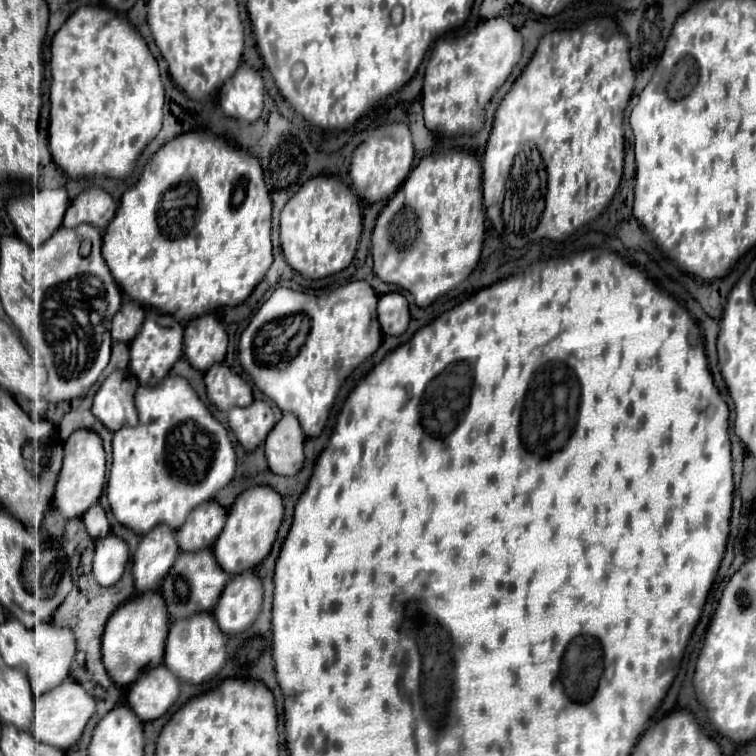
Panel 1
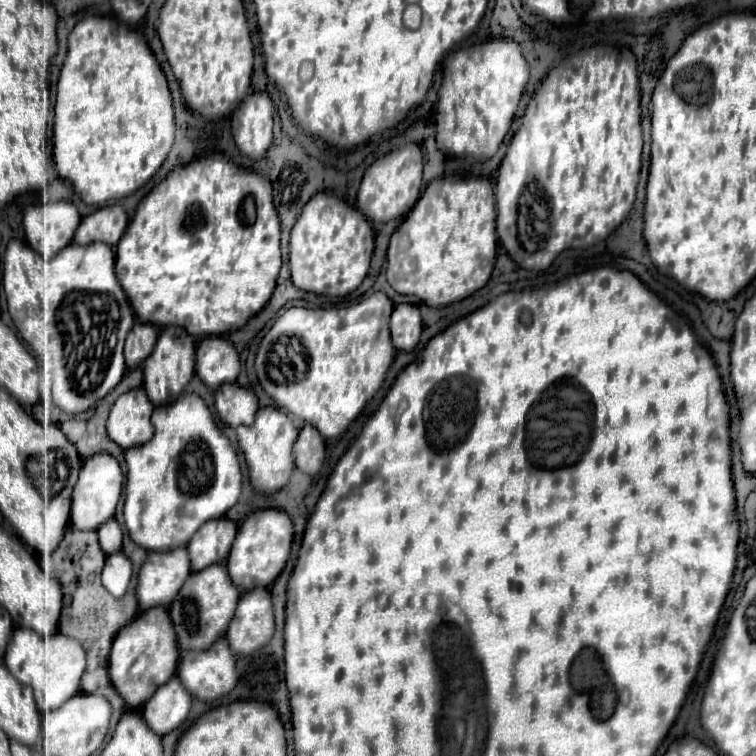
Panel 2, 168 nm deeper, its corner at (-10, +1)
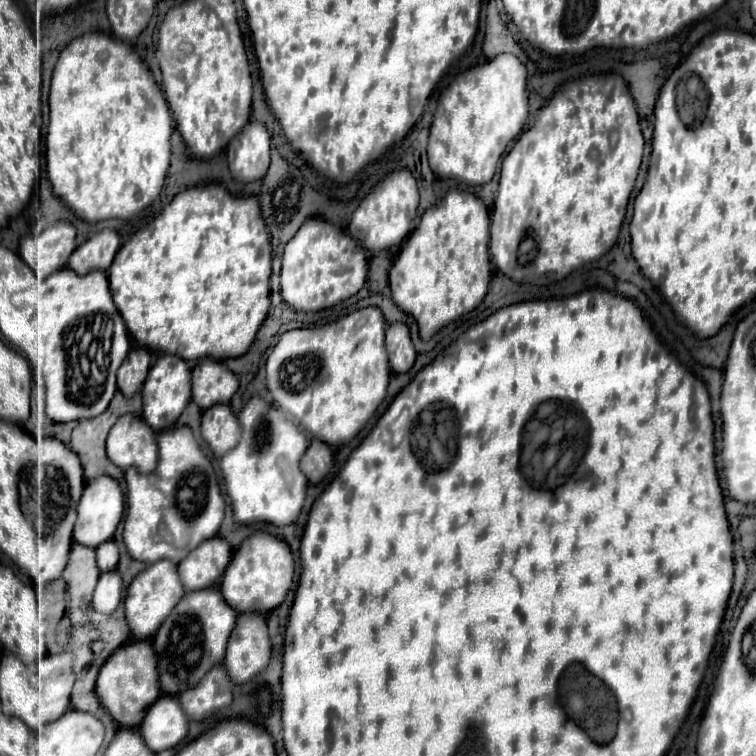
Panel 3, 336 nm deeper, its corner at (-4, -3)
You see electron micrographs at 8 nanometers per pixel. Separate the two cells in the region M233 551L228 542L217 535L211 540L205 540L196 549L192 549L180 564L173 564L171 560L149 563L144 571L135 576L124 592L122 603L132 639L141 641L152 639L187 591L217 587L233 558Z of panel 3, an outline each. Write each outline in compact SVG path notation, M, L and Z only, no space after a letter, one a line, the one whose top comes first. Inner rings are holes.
M219 535L192 549L192 552L177 564L179 578L185 591L217 587L233 558L233 551L228 542Z
M171 560L149 563L144 571L135 576L124 592L122 603L132 639L141 641L152 639L164 620L167 620L172 609L180 603L186 593L187 591L179 578L177 564L173 564Z

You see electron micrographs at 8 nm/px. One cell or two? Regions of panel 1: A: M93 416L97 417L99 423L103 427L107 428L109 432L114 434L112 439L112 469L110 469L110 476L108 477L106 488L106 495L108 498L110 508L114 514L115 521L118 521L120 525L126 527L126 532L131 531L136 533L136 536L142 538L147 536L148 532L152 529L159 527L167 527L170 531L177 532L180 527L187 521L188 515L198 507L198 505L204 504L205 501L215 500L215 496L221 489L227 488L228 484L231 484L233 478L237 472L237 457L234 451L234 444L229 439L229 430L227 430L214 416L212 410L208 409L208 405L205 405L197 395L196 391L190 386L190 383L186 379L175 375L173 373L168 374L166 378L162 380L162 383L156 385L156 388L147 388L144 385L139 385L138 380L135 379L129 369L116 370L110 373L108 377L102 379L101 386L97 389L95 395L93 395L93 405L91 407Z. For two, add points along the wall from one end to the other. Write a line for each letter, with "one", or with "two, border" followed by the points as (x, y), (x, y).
A: two, border (139, 385), (134, 393), (138, 421), (132, 427), (121, 427), (115, 434)

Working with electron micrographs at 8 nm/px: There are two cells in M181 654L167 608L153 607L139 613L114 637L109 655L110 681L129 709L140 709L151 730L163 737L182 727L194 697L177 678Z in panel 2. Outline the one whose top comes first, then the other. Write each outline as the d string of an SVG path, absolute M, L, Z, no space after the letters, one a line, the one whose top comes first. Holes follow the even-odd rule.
M153 607L139 613L114 637L109 655L110 681L129 709L140 709L158 687L177 675L181 654L167 608Z
M174 675L140 706L140 711L151 730L163 737L184 726L193 700L194 697L183 687L177 675Z

